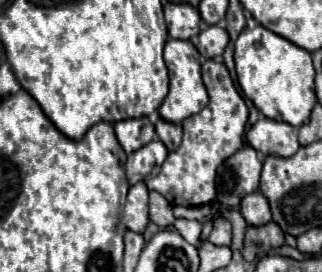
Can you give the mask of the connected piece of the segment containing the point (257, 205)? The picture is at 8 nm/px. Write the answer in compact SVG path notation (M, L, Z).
M253 192L253 194L243 198L243 202L241 202L241 214L243 214L247 226L261 226L261 224L269 224L271 222L269 202L259 192Z

